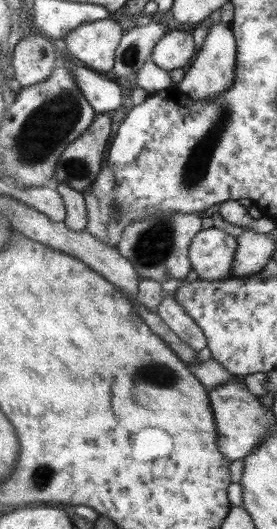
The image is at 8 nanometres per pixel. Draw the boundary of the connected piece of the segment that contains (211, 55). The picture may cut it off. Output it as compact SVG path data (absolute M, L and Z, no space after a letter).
M216 22L207 29L208 34L194 62L186 68L185 75L177 90L184 94L189 102L212 101L218 95L228 91L233 85L234 66L236 61L236 42L229 24Z

